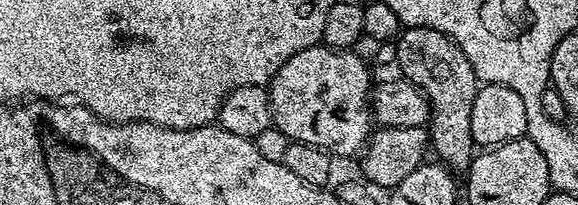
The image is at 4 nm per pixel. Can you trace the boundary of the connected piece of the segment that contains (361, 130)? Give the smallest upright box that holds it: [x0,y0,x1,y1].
[268,43,372,158]

